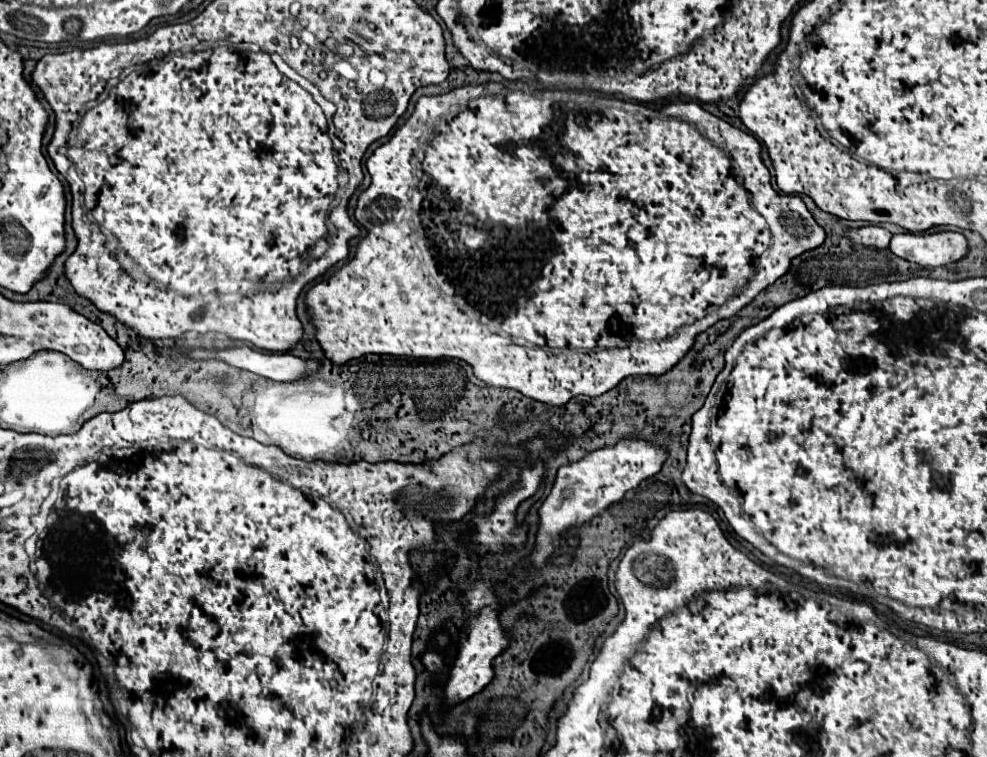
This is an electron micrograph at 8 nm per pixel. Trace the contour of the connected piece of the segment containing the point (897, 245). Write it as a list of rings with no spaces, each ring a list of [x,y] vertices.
[[[957,231],[905,233],[893,235],[889,249],[905,261],[935,269],[961,261],[969,253],[969,243],[965,235]]]

